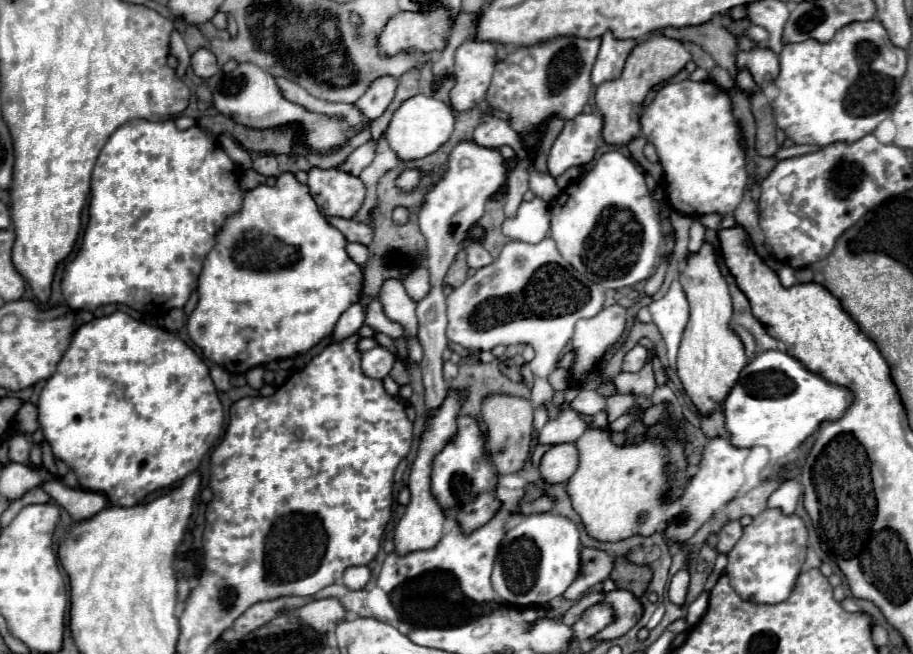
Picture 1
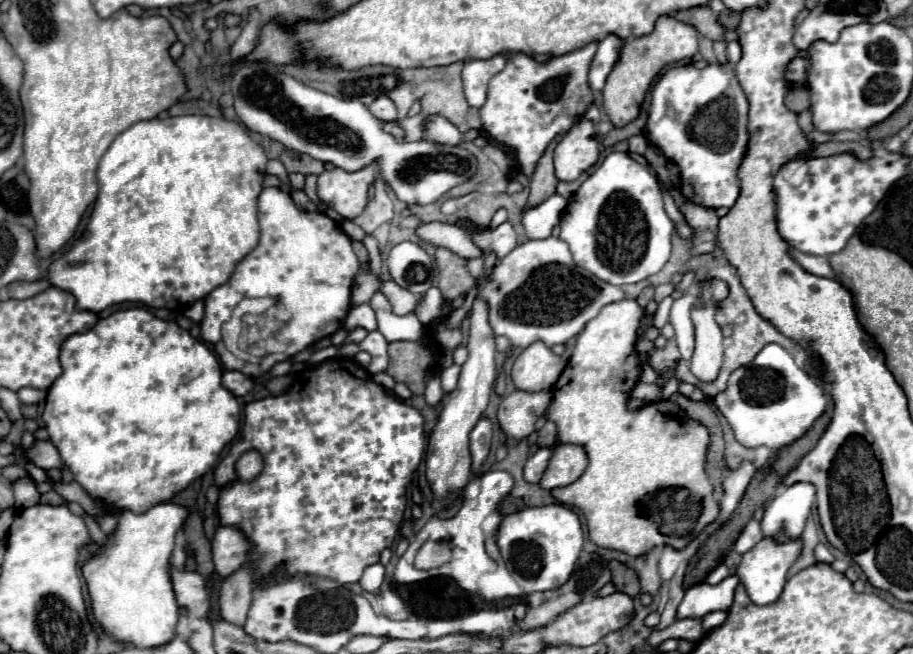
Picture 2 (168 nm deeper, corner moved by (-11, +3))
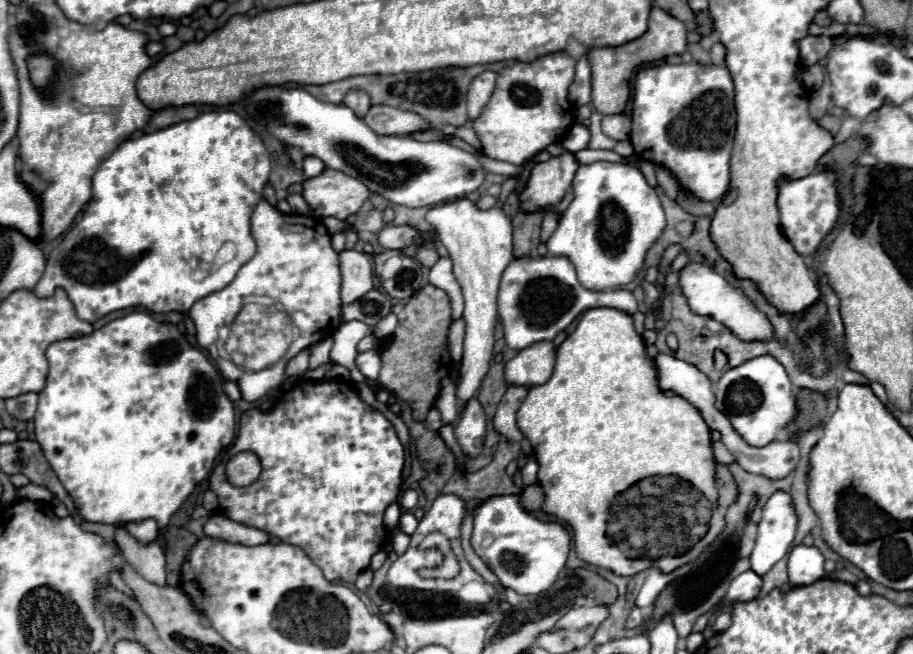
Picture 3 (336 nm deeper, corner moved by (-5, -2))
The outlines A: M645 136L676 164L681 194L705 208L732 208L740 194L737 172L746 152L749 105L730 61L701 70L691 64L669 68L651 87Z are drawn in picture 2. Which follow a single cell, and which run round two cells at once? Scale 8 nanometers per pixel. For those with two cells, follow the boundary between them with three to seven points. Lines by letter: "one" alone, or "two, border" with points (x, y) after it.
A: one

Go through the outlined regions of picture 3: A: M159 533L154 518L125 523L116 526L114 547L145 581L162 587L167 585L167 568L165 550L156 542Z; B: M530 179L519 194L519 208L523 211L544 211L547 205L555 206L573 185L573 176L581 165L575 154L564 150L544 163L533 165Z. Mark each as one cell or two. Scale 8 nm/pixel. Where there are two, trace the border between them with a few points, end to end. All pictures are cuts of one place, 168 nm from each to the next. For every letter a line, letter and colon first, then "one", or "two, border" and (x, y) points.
A: two, border (123, 525), (125, 530), (139, 542), (144, 544), (155, 542)
B: one

